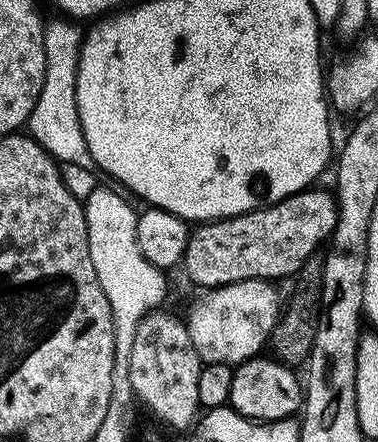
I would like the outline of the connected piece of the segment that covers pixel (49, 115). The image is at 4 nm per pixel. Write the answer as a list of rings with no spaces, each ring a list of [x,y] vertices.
[[[55,18],[45,24],[45,81],[32,115],[27,121],[26,129],[29,136],[49,151],[56,161],[65,165],[78,165],[96,173],[99,168],[92,159],[91,152],[88,151],[76,103],[79,51],[82,48],[84,31],[77,26],[79,25],[77,22],[69,18]]]

